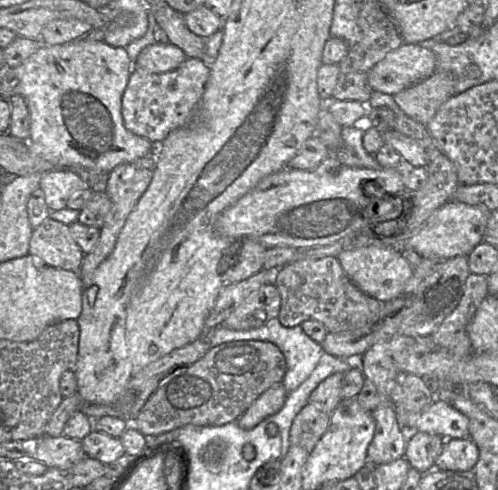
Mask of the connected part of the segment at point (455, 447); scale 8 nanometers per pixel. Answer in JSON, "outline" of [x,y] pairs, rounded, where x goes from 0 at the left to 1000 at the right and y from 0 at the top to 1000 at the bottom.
{"outline":[[[944,894],[896,896],[876,935],[873,955],[894,961],[942,961],[962,937],[962,916]]]}

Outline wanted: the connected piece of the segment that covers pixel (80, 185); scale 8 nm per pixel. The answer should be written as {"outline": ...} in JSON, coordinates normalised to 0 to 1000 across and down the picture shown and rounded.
{"outline":[[[108,345],[86,355],[78,382],[90,396],[90,410],[102,429],[133,424],[141,402],[177,384],[147,345]]]}

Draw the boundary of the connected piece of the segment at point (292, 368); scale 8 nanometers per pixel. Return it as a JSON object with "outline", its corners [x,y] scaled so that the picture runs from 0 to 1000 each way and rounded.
{"outline":[[[558,649],[540,653],[524,667],[498,673],[464,673],[448,667],[448,680],[444,682],[482,688],[482,694],[476,696],[538,696],[554,704],[568,720],[574,735],[576,755],[568,769],[566,784],[576,800],[576,806],[596,794],[622,767],[635,751],[649,720],[645,704],[616,686],[602,663],[574,667],[564,661]]]}

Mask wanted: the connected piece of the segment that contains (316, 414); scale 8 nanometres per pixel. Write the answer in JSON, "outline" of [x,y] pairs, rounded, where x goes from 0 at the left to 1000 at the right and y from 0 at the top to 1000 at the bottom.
{"outline":[[[616,822],[590,853],[580,904],[622,924],[663,863],[663,847]]]}

